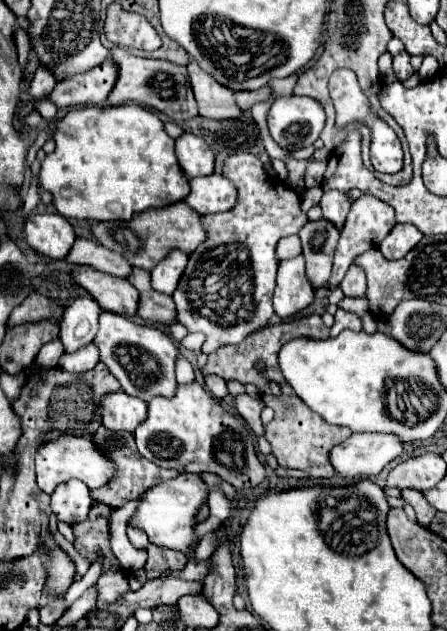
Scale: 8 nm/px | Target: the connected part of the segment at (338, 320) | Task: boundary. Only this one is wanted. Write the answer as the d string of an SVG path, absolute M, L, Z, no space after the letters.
M337 308L337 314L335 314L335 324L331 326L331 336L337 336L341 330L345 328L351 328L351 330L361 330L363 328L363 322L359 316L343 310L343 308Z

